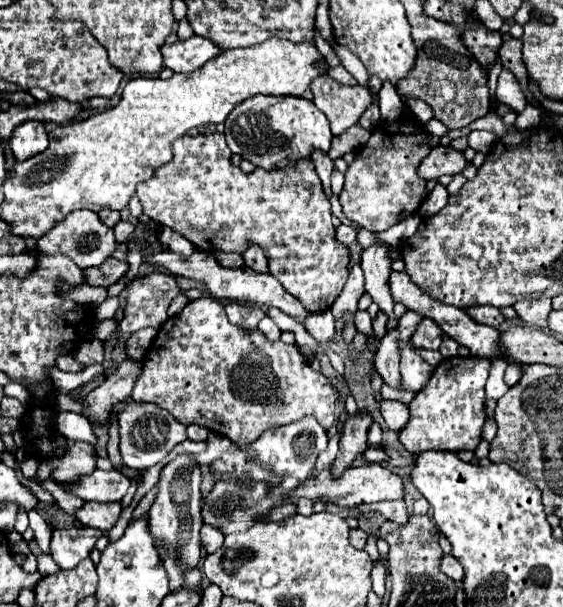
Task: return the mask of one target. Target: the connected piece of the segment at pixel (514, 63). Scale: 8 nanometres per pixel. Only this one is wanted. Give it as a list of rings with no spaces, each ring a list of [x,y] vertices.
[[[510,37],[508,41],[502,43],[498,55],[500,55],[500,59],[502,59],[502,65],[504,65],[506,69],[510,69],[510,71],[518,77],[518,81],[520,81],[524,93],[526,93],[526,91],[528,91],[528,79],[526,79],[528,73],[526,73],[526,67],[522,65],[522,53],[520,53],[520,49],[522,49],[520,39]]]

